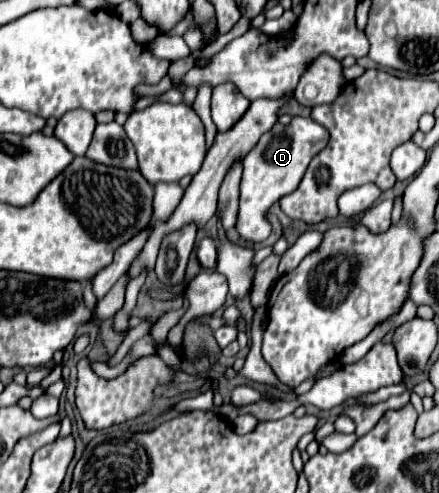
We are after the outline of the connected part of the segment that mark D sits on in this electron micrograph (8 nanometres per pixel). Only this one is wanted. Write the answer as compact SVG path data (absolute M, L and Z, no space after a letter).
M294 117L290 125L276 123L274 129L258 141L256 149L252 149L248 159L242 163L244 171L240 181L240 207L236 221L236 231L242 239L264 241L272 233L272 225L268 221L270 207L300 185L308 163L320 149L324 149L326 143L328 131L304 117Z

